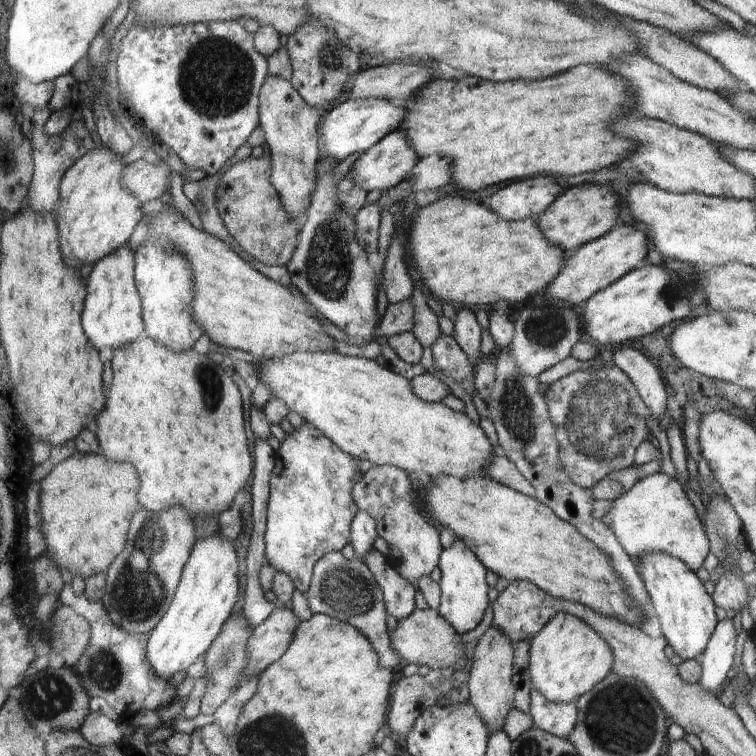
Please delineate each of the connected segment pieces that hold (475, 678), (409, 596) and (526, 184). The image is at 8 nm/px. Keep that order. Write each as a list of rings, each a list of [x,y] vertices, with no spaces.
[[[494,625],[484,632],[477,643],[473,663],[469,670],[469,701],[476,707],[479,715],[487,724],[487,731],[491,734],[502,729],[504,718],[512,708],[514,701],[514,685],[512,685],[512,659],[515,644],[507,635]]]
[[[376,548],[370,549],[363,558],[364,564],[372,571],[376,582],[383,592],[383,601],[390,614],[399,621],[406,618],[414,609],[416,588],[406,577],[402,576],[390,563],[388,558]]]
[[[534,176],[500,188],[483,202],[504,220],[535,219],[555,202],[560,192],[562,188],[552,178]]]

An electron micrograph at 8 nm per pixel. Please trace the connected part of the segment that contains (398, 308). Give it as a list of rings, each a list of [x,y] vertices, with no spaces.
[[[410,298],[397,303],[387,303],[380,324],[374,330],[374,336],[390,337],[398,333],[410,332],[414,324],[414,307]]]

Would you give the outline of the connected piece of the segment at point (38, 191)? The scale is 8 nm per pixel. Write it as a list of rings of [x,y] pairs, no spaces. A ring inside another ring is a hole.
[[[32,119],[26,120],[23,125],[25,135],[32,141],[35,148],[35,179],[31,186],[31,195],[28,205],[37,213],[52,213],[58,210],[62,198],[62,187],[65,174],[83,156],[96,149],[96,142],[92,138],[92,132],[86,127],[82,119],[75,119],[71,125],[62,133],[51,135],[45,127],[32,124]]]

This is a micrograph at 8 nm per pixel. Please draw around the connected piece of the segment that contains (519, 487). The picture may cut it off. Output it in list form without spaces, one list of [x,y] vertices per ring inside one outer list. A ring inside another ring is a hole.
[[[496,454],[491,458],[487,474],[489,478],[516,489],[516,492],[524,493],[524,496],[534,497],[534,487],[516,468],[516,465],[502,454]]]

